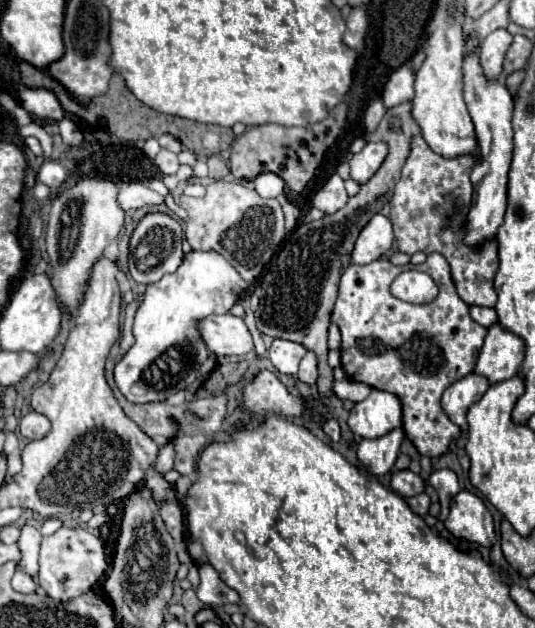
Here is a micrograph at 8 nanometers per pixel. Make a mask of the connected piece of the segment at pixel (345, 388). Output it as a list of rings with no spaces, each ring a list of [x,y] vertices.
[[[334,380],[332,388],[334,388],[334,392],[336,392],[338,398],[350,400],[350,402],[360,402],[360,400],[364,400],[372,392],[372,388],[368,384],[354,382],[354,380],[342,380],[342,382]]]

